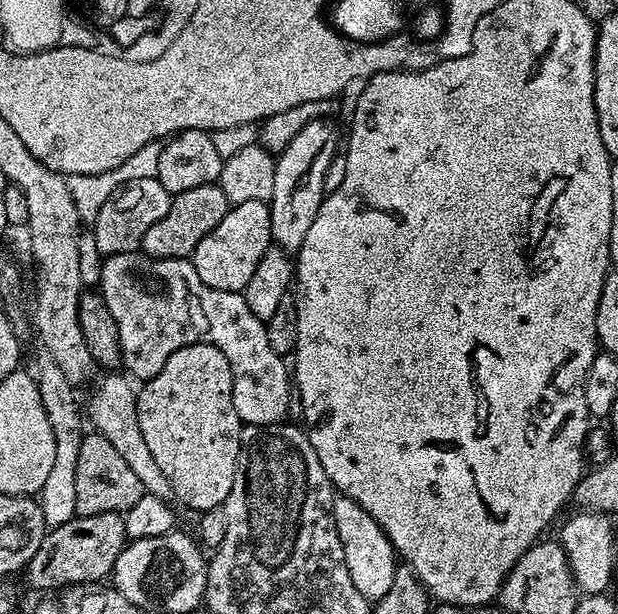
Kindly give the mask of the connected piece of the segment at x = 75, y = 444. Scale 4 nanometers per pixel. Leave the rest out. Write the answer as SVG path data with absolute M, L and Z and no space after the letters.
M37 350L36 355L36 380L38 383L40 397L42 403L44 403L44 409L47 417L49 417L49 423L52 427L52 433L54 433L54 443L56 443L56 456L54 464L51 468L51 472L44 482L43 487L38 494L38 502L41 507L41 513L44 515L45 523L49 528L63 525L66 522L70 522L74 516L77 516L76 509L76 462L79 459L80 443L84 436L84 428L82 429L82 421L84 425L84 417L80 415L80 409L76 401L77 393L74 386L67 378L64 371L61 371L60 367L56 364L56 359L52 355L48 354L46 350Z

